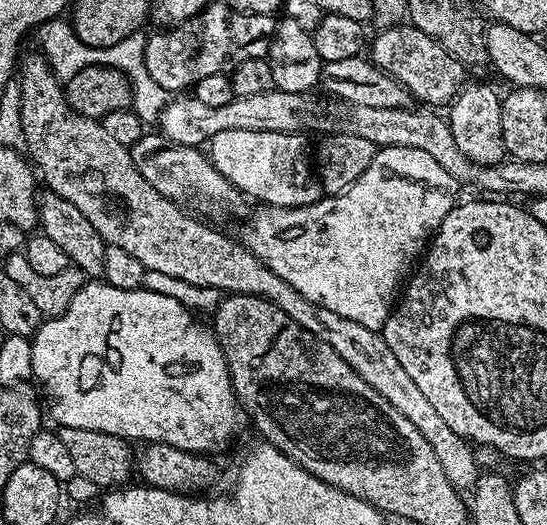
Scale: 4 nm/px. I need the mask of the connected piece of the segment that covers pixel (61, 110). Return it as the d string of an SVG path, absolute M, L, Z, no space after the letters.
M24 53L17 62L21 132L26 153L42 181L43 178L47 181L46 189L50 193L74 204L88 218L89 224L101 232L107 245L125 248L125 252L137 256L144 270L165 272L177 280L227 294L257 294L281 308L289 320L297 320L305 332L313 332L317 340L329 344L329 348L333 348L333 352L337 352L337 356L341 356L369 388L389 400L389 404L393 404L393 408L425 436L455 490L474 491L481 473L475 459L476 449L445 424L445 419L433 409L433 403L421 393L421 388L417 388L397 356L393 356L393 348L385 344L380 331L365 328L365 324L357 324L357 320L349 320L349 316L337 316L337 312L321 308L321 304L313 304L313 300L305 300L297 288L285 284L277 272L261 264L238 237L230 238L214 230L211 227L214 225L161 196L161 192L137 172L130 149L105 132L100 119L86 118L71 109L64 83L51 70L42 53L34 53Z

